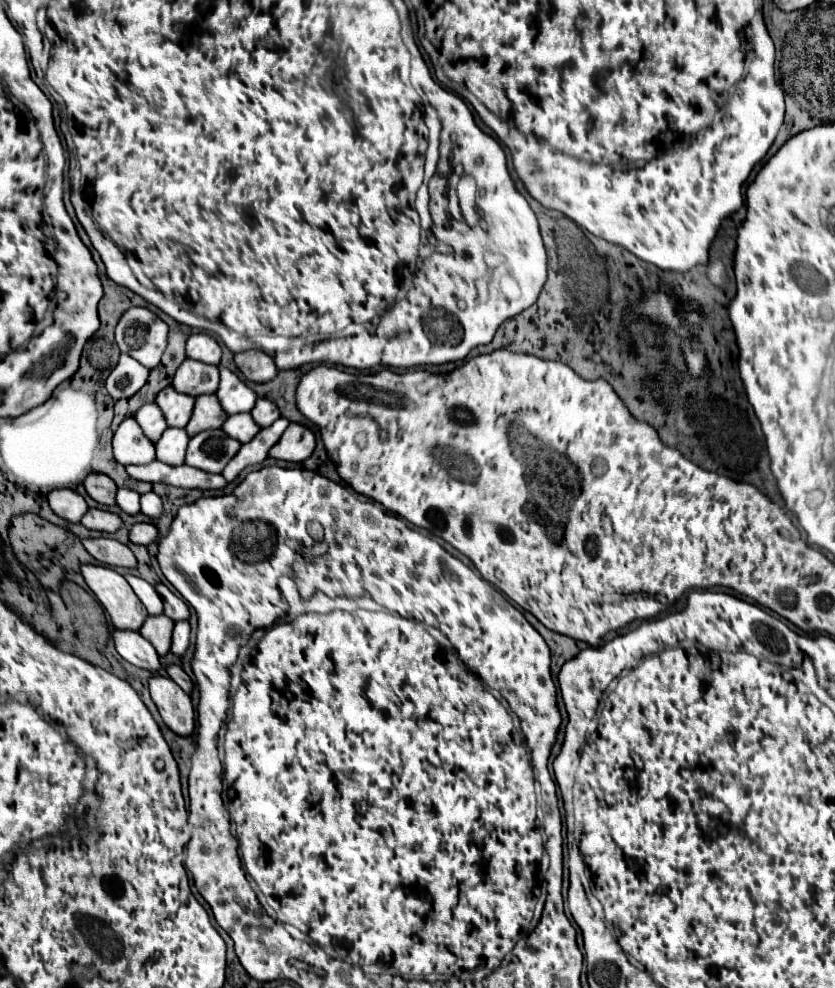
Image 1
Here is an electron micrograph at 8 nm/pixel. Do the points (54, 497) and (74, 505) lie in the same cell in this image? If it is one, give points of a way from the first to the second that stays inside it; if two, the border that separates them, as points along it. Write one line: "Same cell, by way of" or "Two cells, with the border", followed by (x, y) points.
Same cell, by way of (64, 503)

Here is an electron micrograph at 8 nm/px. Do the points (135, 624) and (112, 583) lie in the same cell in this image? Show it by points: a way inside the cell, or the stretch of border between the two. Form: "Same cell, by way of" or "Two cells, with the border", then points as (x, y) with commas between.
Same cell, by way of (127, 604)

